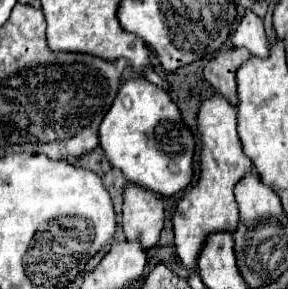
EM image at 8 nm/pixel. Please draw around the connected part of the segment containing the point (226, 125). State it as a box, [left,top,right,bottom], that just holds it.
[172,92,252,268]

